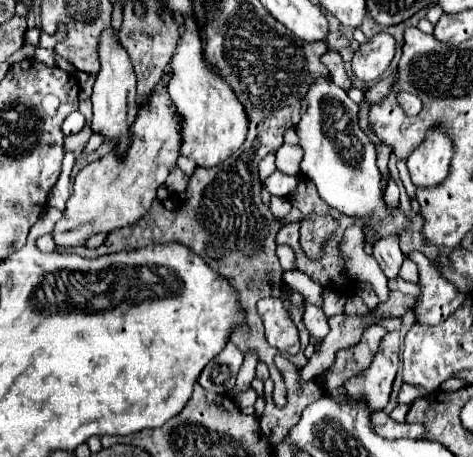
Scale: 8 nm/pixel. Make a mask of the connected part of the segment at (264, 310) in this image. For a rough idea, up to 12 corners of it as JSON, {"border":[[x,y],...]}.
{"border":[[263,298],[257,312],[267,342],[297,354],[299,334],[281,298]]}

